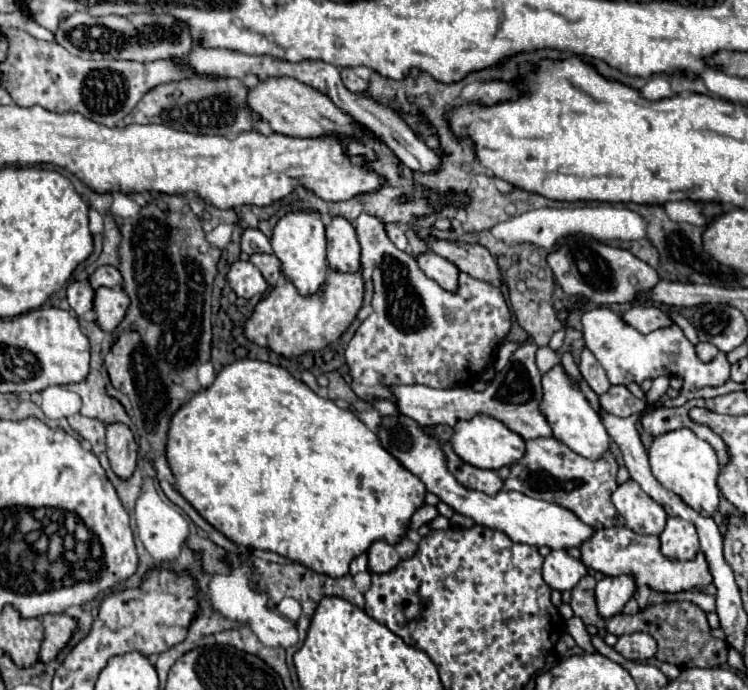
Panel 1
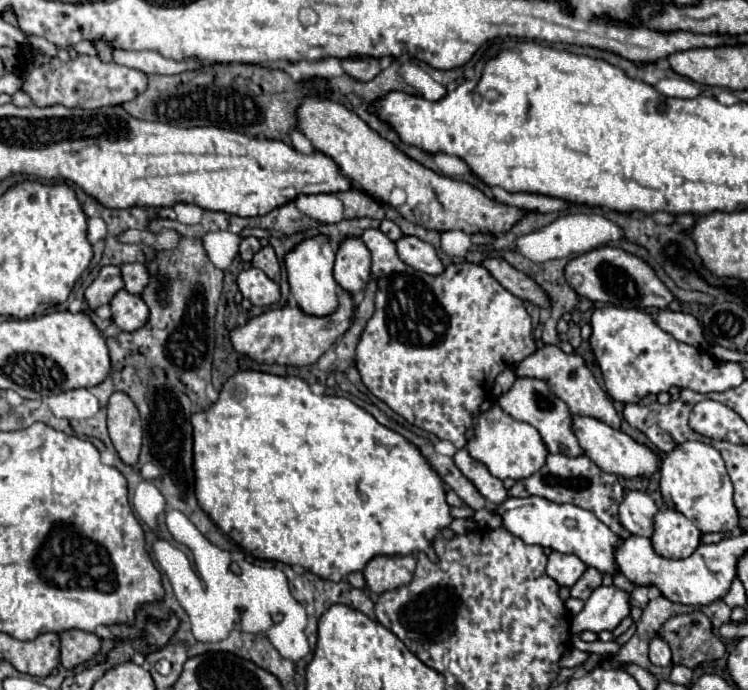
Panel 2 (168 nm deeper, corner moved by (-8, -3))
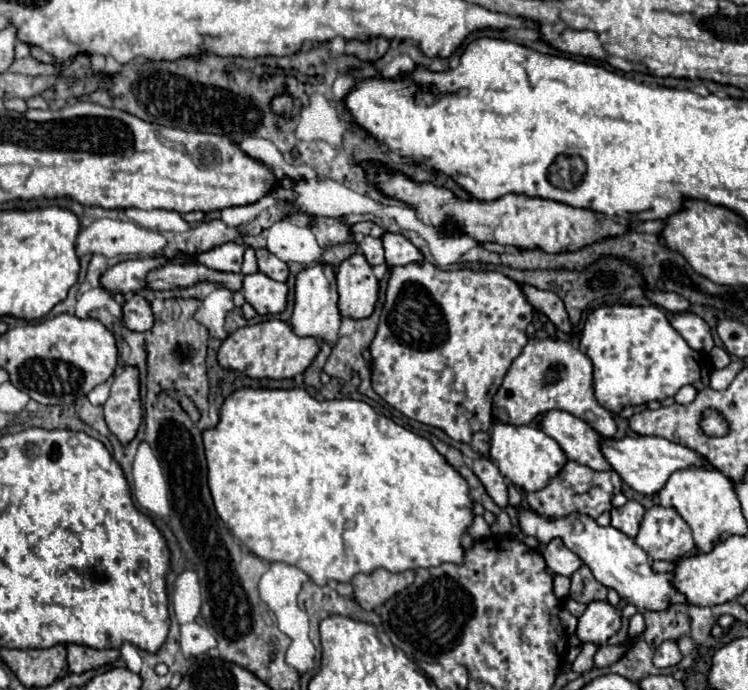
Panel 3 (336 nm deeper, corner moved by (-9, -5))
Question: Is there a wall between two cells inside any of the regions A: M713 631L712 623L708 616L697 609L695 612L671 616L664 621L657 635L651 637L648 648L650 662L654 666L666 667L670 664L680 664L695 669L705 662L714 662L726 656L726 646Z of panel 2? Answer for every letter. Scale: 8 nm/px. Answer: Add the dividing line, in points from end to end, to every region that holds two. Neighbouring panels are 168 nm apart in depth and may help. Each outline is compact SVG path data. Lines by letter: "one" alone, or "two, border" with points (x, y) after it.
A: two, border (658, 633), (667, 643), (670, 650), (671, 663)

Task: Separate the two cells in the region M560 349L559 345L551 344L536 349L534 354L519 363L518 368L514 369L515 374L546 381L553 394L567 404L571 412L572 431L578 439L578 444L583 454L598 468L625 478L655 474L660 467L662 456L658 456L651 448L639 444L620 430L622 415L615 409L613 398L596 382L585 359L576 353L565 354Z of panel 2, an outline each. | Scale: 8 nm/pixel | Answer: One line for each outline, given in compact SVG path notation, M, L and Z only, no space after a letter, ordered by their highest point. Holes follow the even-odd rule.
M551 344L536 349L534 354L531 354L529 358L524 358L519 363L518 368L514 369L515 374L546 381L553 394L556 394L567 404L571 415L593 416L612 428L620 429L622 415L618 414L615 409L613 398L596 382L585 359L576 353L565 354L560 349L559 345Z
M573 414L571 415L571 427L583 454L606 473L612 473L617 477L637 478L652 476L660 467L662 456L658 456L651 448L639 444L631 436L626 435L620 429L608 426L602 420L597 420L593 416Z

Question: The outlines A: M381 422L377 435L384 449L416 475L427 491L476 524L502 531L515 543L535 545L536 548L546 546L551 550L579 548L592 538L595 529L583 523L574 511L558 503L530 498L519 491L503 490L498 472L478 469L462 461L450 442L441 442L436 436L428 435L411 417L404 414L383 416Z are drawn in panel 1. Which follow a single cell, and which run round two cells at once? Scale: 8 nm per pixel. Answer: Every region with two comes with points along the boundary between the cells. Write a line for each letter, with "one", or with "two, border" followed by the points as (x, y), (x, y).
A: two, border (442, 442), (440, 446), (445, 457), (445, 466), (462, 485), (492, 495), (502, 490)

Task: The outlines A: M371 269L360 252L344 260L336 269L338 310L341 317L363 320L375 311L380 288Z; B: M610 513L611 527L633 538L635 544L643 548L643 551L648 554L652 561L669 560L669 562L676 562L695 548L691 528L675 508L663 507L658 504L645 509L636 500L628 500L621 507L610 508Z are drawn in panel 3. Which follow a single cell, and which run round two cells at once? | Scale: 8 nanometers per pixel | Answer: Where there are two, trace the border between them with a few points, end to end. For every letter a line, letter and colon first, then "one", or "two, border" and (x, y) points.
A: one
B: two, border (646, 509), (642, 513), (634, 539)

